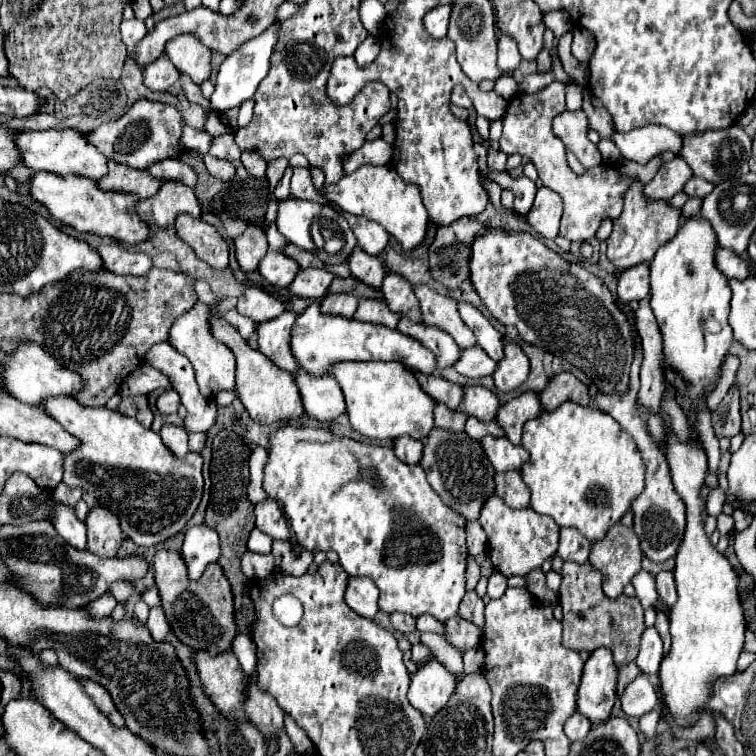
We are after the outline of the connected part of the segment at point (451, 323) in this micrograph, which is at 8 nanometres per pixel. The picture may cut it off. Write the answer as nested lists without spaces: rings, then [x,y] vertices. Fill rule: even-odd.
[[[418,284],[414,288],[416,298],[420,300],[420,310],[422,310],[422,320],[430,326],[438,326],[444,332],[448,332],[460,348],[468,348],[476,344],[476,338],[472,330],[462,322],[456,300],[450,296],[442,296],[436,290],[432,290],[426,284]]]

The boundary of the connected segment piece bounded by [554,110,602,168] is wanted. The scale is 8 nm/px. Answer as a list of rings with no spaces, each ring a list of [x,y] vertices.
[[[566,110],[558,114],[554,118],[554,132],[566,144],[566,148],[576,154],[576,158],[582,162],[584,168],[592,168],[602,162],[598,146],[586,138],[588,118],[584,110],[578,110],[578,112]]]

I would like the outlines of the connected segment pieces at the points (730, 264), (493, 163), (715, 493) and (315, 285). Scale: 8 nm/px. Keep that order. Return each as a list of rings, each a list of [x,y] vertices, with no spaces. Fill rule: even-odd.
[[[726,248],[716,250],[716,266],[726,278],[744,280],[748,276],[748,262],[742,256],[738,256]]]
[[[488,148],[488,166],[494,168],[496,172],[502,172],[504,166],[506,166],[506,154],[502,150],[496,150],[496,148]]]
[[[718,486],[718,488],[710,488],[708,492],[708,514],[714,514],[718,516],[722,512],[722,506],[724,506],[724,490]]]
[[[302,268],[290,284],[290,292],[302,298],[320,298],[326,294],[334,274],[322,268]]]

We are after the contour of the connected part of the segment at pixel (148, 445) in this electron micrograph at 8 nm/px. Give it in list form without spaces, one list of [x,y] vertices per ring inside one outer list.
[[[48,398],[44,408],[56,422],[62,424],[66,432],[80,440],[80,448],[64,454],[64,484],[88,490],[90,496],[116,512],[122,522],[122,530],[130,540],[134,540],[138,546],[156,546],[186,526],[202,498],[204,480],[200,454],[188,452],[184,458],[176,458],[164,446],[160,434],[156,434],[152,428],[144,428],[134,418],[108,408],[88,408],[78,404],[74,398]]]

